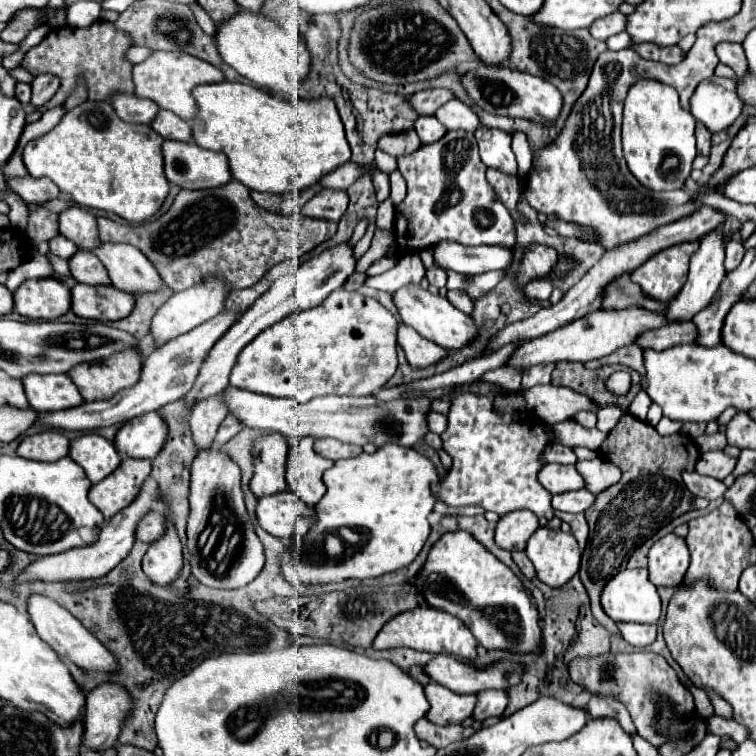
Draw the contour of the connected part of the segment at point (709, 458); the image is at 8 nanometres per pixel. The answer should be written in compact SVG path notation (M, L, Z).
M705 452L705 454L701 454L701 458L699 458L699 462L697 462L697 472L699 474L705 474L705 476L713 476L713 478L717 478L717 480L723 480L725 476L729 476L731 472L733 472L733 464L735 464L737 460L735 458L731 458L731 456L727 456L727 454L723 454L723 452Z

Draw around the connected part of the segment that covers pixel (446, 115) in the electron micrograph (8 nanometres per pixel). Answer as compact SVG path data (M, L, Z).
M449 100L443 104L437 112L435 118L447 128L447 130L475 130L479 126L479 118L473 112L471 106L463 104L461 100Z

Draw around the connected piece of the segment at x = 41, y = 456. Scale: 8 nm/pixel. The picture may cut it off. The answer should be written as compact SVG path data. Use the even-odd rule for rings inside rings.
M55 430L37 432L33 436L25 436L17 448L17 456L39 462L57 462L69 452L69 440Z

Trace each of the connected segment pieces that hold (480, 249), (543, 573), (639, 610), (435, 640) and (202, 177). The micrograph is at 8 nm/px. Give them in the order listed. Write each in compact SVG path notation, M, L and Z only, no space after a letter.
M441 242L433 248L435 264L459 274L483 274L489 270L507 268L513 260L513 250L503 246L463 246L457 242Z
M539 528L527 542L527 556L537 570L537 578L551 586L565 586L579 570L581 552L573 534Z
M621 570L603 588L601 604L615 622L657 624L661 618L661 598L647 570Z
M423 604L421 608L415 608L413 612L403 612L401 616L397 616L397 620L391 620L389 624L385 624L385 628L377 634L377 640L373 642L373 648L377 650L389 650L399 646L425 650L433 654L453 654L465 660L477 658L477 640L465 628L465 624L461 624L461 620L457 620L455 616L443 610L435 610L433 606L427 606L427 604Z
M165 140L163 142L163 158L165 158L165 176L171 184L177 184L179 188L189 190L201 190L201 188L217 188L231 180L231 170L227 164L227 156L223 152L213 152L197 146L195 142L177 142L177 140Z

